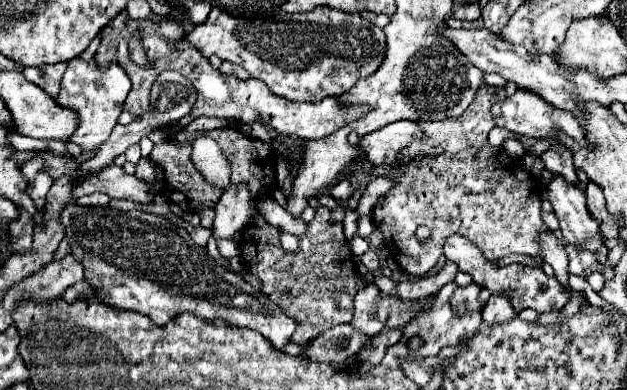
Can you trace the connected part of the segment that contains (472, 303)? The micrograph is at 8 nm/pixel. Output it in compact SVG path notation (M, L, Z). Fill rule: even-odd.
M471 283L467 287L459 287L453 295L451 295L451 307L457 315L463 315L465 311L481 311L481 301L479 301L479 285Z

